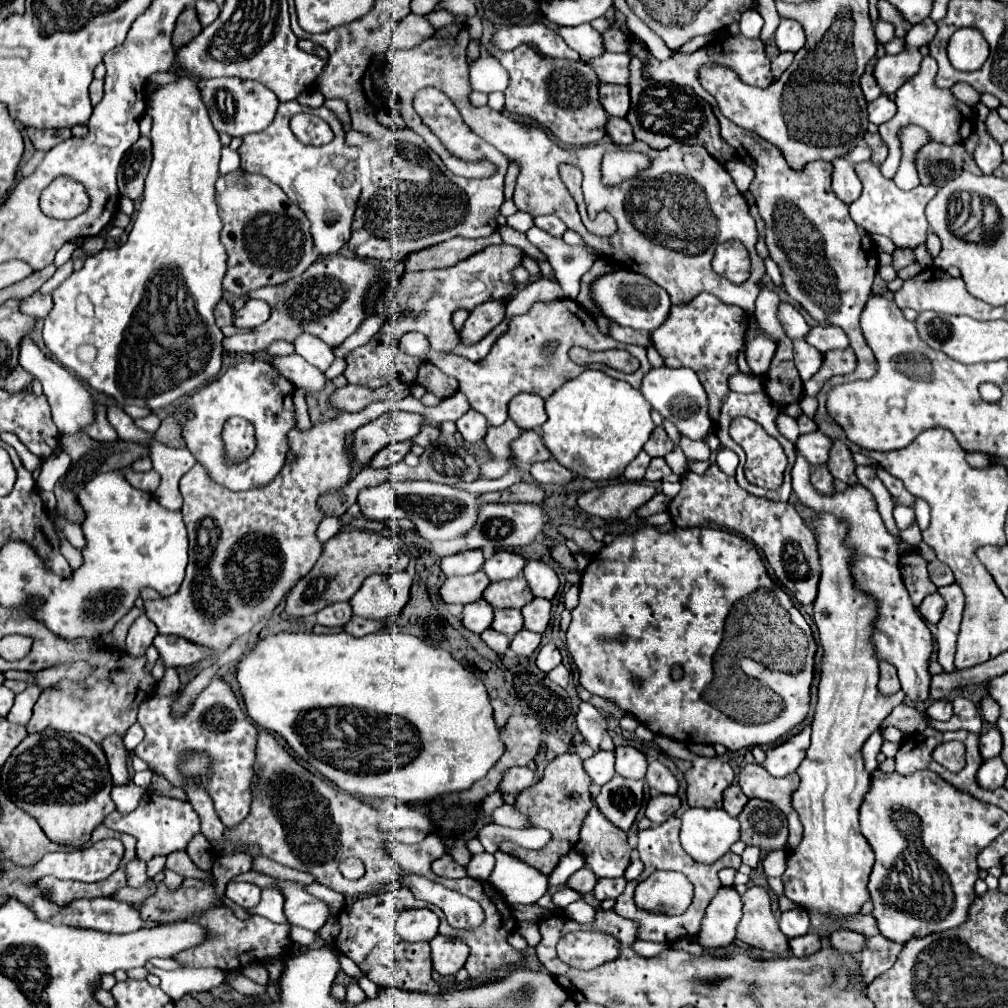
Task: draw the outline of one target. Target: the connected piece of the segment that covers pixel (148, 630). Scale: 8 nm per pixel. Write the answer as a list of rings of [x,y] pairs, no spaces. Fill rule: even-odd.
[[[140,616],[126,636],[126,652],[130,656],[144,656],[156,634],[156,626],[146,616]]]

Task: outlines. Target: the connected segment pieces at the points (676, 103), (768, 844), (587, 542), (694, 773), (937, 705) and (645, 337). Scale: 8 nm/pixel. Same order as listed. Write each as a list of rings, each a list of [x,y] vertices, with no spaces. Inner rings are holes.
[[[632,56],[630,58],[630,104],[632,108],[628,110],[626,120],[632,124],[636,140],[646,142],[652,148],[666,148],[672,142],[694,142],[702,144],[708,148],[708,152],[718,160],[718,162],[728,162],[736,158],[736,150],[730,148],[720,136],[720,126],[718,120],[712,112],[712,106],[696,96],[692,88],[680,88],[678,84],[656,84],[656,82],[646,82],[640,76],[640,58]]]
[[[756,798],[748,800],[738,820],[740,820],[740,840],[746,846],[778,850],[788,840],[786,816],[770,802]]]
[[[564,524],[564,526],[558,526],[558,532],[560,532],[564,538],[574,540],[582,550],[590,552],[592,556],[594,556],[594,554],[598,554],[598,552],[600,552],[600,548],[604,546],[602,542],[596,542],[596,540],[590,536],[590,532],[588,532],[588,530],[584,530],[584,528],[574,528],[574,526]]]
[[[692,758],[692,768],[684,772],[688,806],[722,808],[722,792],[732,784],[734,772],[720,758]]]
[[[932,702],[928,708],[926,708],[926,714],[934,720],[948,720],[952,716],[952,702]]]
[[[610,322],[610,336],[618,342],[650,346],[650,334],[640,332],[640,330],[632,330],[632,328],[620,328],[620,324],[612,324],[612,322]]]

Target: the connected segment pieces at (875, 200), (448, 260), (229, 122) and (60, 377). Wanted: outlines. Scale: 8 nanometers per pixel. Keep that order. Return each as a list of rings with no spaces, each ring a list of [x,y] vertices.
[[[872,162],[856,164],[856,174],[864,184],[862,196],[850,204],[850,218],[866,232],[876,232],[890,238],[896,248],[916,248],[926,242],[928,222],[924,216],[926,204],[938,192],[934,186],[918,186],[914,190],[900,190],[892,180],[886,180]]]
[[[498,232],[486,236],[486,238],[452,238],[448,242],[442,242],[438,246],[430,246],[424,252],[412,254],[406,258],[406,272],[422,272],[422,270],[438,270],[438,268],[450,268],[458,262],[470,258],[472,254],[484,250],[490,244],[502,244],[502,238]]]
[[[210,78],[200,80],[200,92],[204,98],[204,104],[208,106],[208,114],[212,118],[212,124],[218,132],[224,132],[228,136],[248,136],[254,132],[266,130],[276,114],[276,94],[268,90],[264,84],[254,80],[240,80],[240,78]]]
[[[24,338],[20,344],[20,366],[42,382],[44,394],[48,396],[48,404],[52,408],[52,420],[54,420],[60,434],[82,432],[86,428],[86,424],[92,424],[92,420],[96,420],[94,418],[96,416],[96,410],[94,410],[96,404],[94,404],[92,394],[80,384],[80,380],[74,374],[70,374],[58,362],[46,358],[30,338]]]

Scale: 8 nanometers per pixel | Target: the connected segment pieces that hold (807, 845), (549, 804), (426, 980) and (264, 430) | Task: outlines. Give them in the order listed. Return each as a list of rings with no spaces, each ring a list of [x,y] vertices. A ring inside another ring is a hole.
[[[816,514],[814,532],[818,540],[820,552],[820,566],[822,576],[818,584],[818,596],[812,606],[814,622],[820,632],[820,646],[822,646],[822,660],[820,660],[820,682],[818,682],[818,702],[814,710],[812,722],[812,744],[806,752],[806,758],[798,766],[800,786],[792,792],[792,808],[796,808],[800,822],[804,826],[804,838],[800,846],[788,856],[786,872],[782,874],[782,882],[786,888],[786,898],[794,904],[806,908],[810,914],[810,926],[814,932],[826,940],[834,930],[840,930],[836,920],[846,916],[858,914],[862,906],[868,902],[868,876],[874,864],[874,852],[870,844],[860,832],[858,826],[858,810],[864,800],[864,794],[870,788],[870,774],[864,770],[860,748],[872,736],[880,722],[904,702],[904,692],[894,696],[882,696],[876,688],[878,684],[878,660],[874,656],[870,636],[872,636],[872,620],[876,618],[876,604],[868,600],[862,592],[854,590],[850,578],[850,550],[842,544],[846,538],[846,524],[830,514]]]
[[[568,752],[556,756],[552,762],[548,762],[542,780],[538,784],[526,788],[514,802],[516,808],[520,808],[520,812],[524,812],[524,816],[528,816],[528,820],[532,820],[532,826],[544,828],[552,834],[550,842],[540,850],[528,850],[514,842],[502,842],[500,850],[520,858],[522,862],[530,864],[532,868],[536,868],[548,876],[558,866],[560,858],[566,856],[578,842],[580,826],[582,826],[584,818],[588,816],[590,808],[594,806],[588,786],[590,786],[590,778],[582,768],[582,758],[578,758],[576,754],[568,754]]]
[[[398,942],[392,964],[378,964],[368,978],[380,988],[404,988],[408,992],[436,994],[440,986],[432,980],[432,962],[428,942]]]
[[[240,362],[230,366],[216,382],[206,388],[196,390],[194,394],[180,400],[174,410],[174,416],[180,416],[180,430],[188,444],[188,450],[204,464],[204,470],[216,484],[222,484],[230,490],[252,490],[270,484],[284,466],[284,458],[288,452],[288,434],[292,428],[298,426],[296,422],[296,408],[292,402],[294,386],[290,380],[284,380],[276,368],[266,362]],[[186,412],[192,412],[194,418],[188,420]],[[230,416],[242,416],[250,420],[256,428],[256,450],[254,454],[242,462],[228,466],[222,454],[222,424]]]

